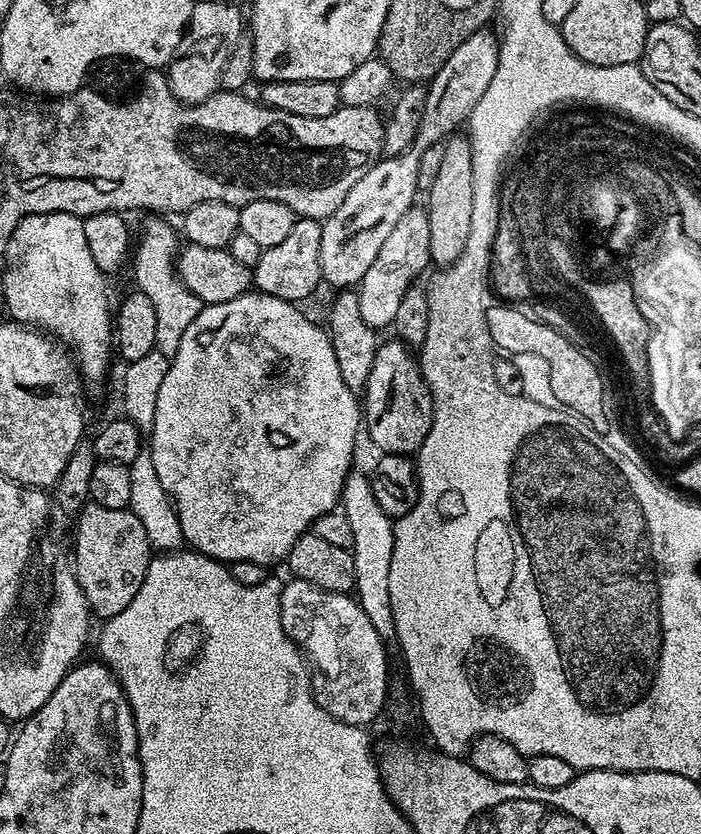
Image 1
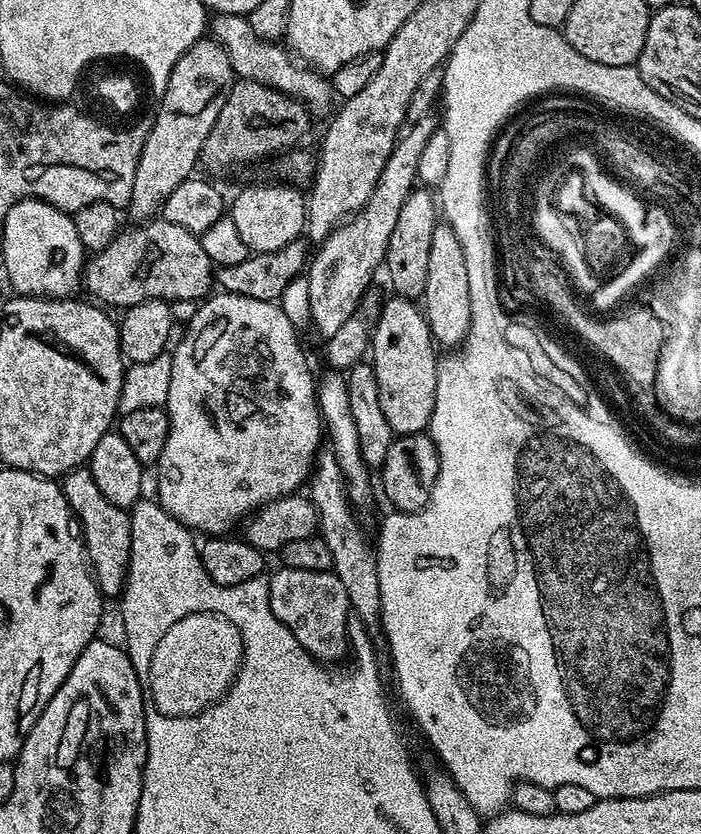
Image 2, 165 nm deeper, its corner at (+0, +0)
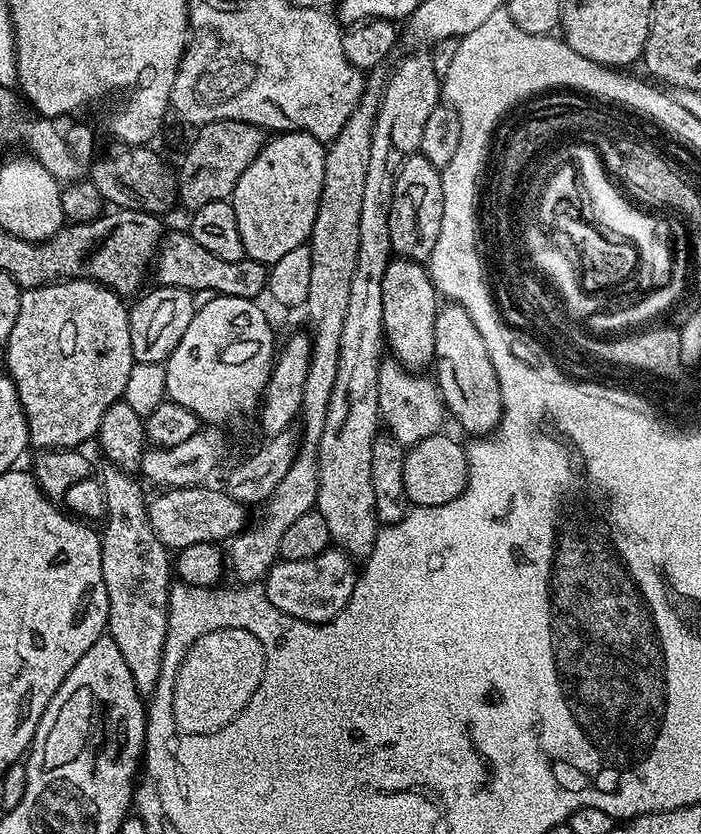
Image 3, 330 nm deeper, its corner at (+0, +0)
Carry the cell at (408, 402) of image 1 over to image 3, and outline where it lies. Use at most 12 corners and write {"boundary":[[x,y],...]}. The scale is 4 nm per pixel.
{"boundary":[[419,260],[382,278],[391,355],[424,370],[436,359],[438,289]]}

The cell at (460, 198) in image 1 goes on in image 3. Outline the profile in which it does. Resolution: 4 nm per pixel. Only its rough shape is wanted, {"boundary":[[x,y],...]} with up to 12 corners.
{"boundary":[[474,318],[434,322],[434,379],[469,437],[496,431],[498,374]]}

